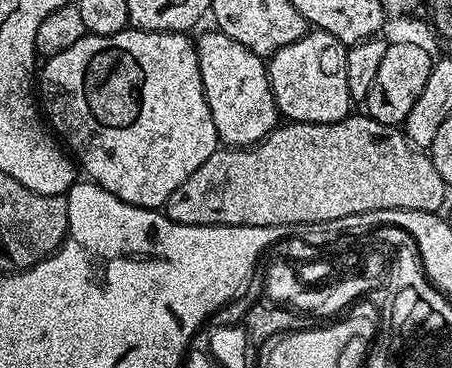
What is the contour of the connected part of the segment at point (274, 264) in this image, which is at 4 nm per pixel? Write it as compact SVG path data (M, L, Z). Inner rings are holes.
M294 231L290 237L283 235L280 238L273 238L261 246L258 250L258 257L252 260L251 267L255 269L255 279L267 283L267 291L277 299L288 299L287 307L313 307L313 313L320 309L326 311L351 311L355 307L353 295L371 285L371 278L377 275L377 265L363 263L363 273L369 273L370 279L355 279L349 283L343 283L333 289L319 289L313 293L303 291L305 285L305 262L311 259L311 251L315 251L315 243L301 242L300 232Z

